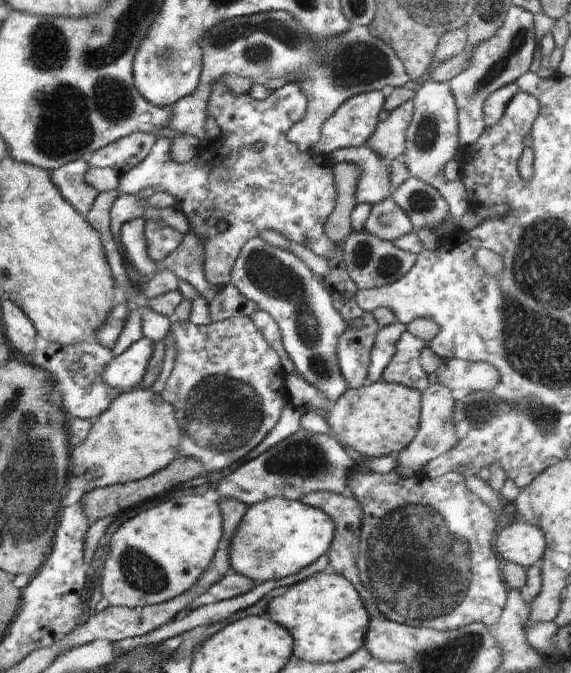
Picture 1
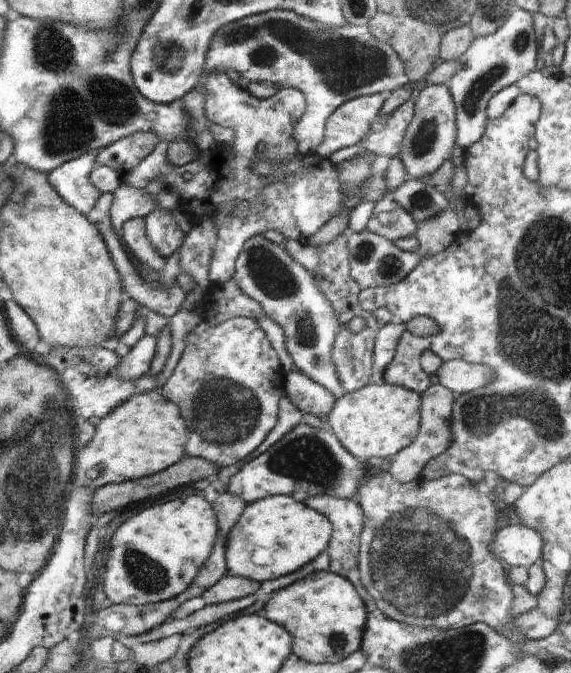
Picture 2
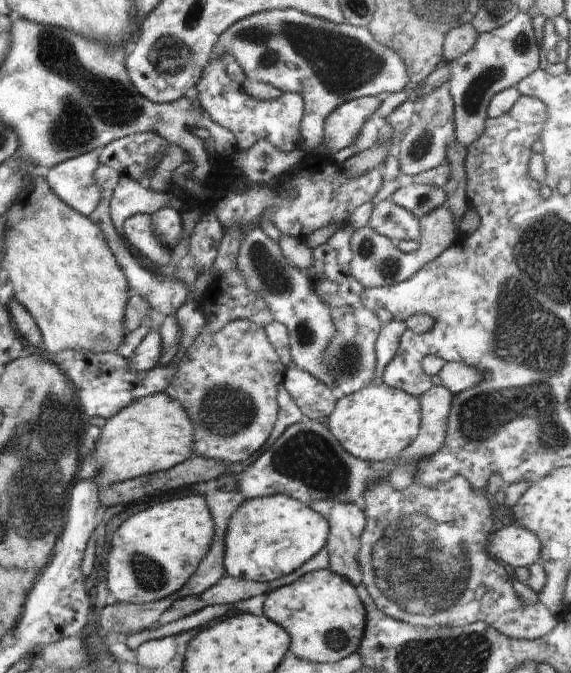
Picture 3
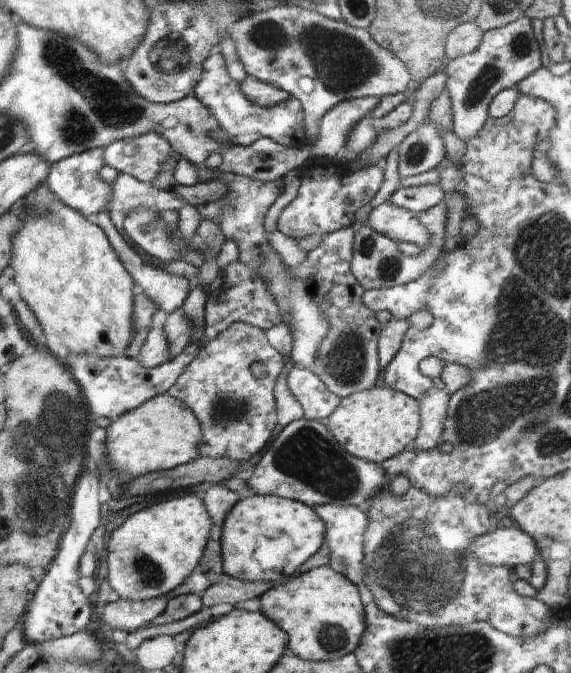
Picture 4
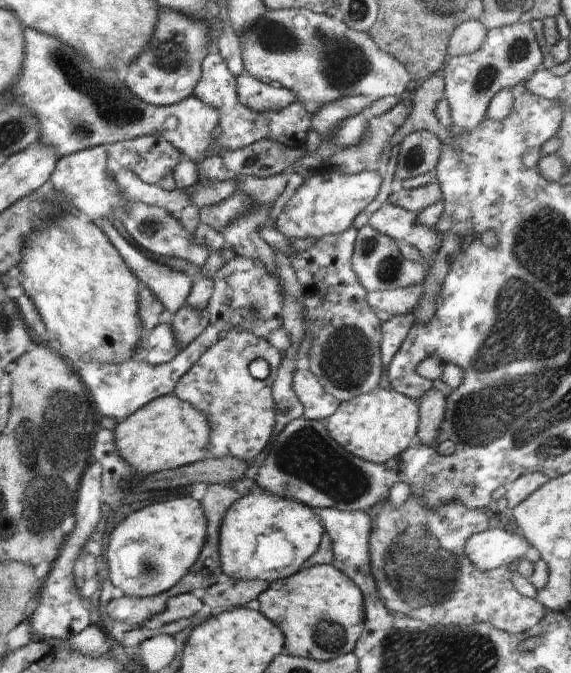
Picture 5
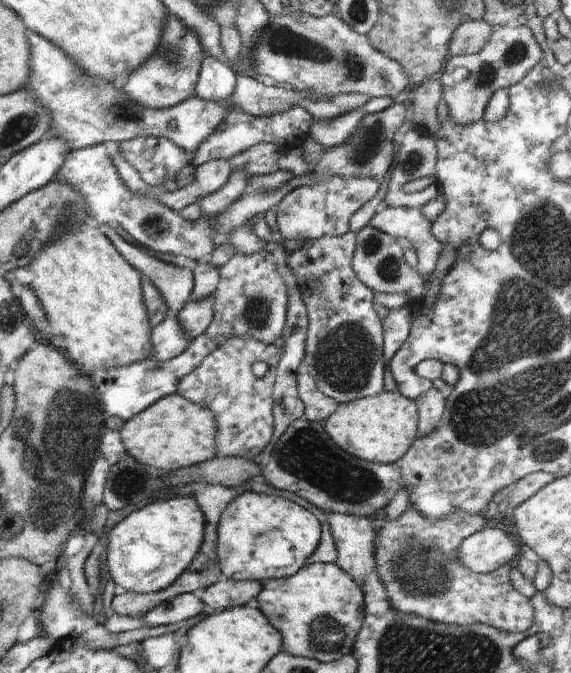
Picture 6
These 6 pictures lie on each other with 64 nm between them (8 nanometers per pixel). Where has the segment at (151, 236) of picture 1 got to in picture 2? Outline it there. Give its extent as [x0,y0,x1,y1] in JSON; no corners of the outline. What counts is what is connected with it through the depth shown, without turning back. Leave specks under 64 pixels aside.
[145,207,185,258]

